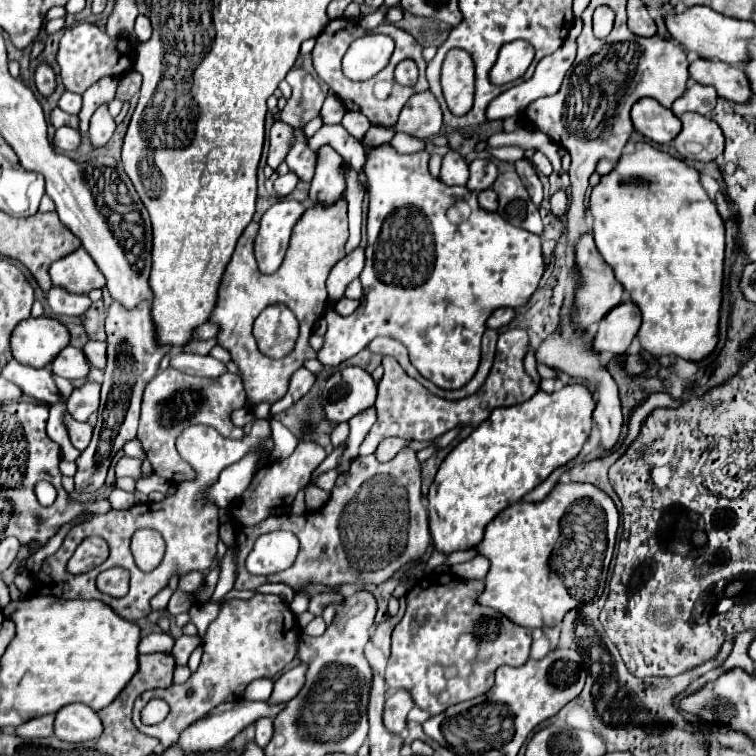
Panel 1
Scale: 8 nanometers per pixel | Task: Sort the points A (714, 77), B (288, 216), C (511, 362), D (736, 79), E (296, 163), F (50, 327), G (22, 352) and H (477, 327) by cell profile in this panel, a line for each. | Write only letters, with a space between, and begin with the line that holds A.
A D
B
C
E
F G
H

